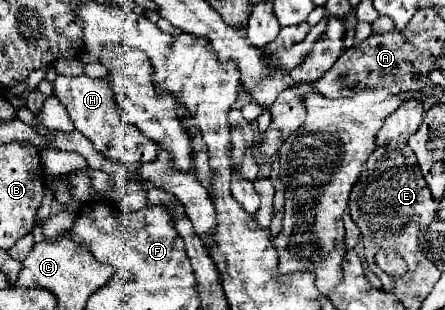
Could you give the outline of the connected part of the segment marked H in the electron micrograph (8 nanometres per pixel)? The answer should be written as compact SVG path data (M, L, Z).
M59 74L53 82L53 94L63 102L67 112L73 116L77 130L81 134L85 134L93 142L93 146L107 158L115 158L123 164L155 160L159 146L155 146L155 142L151 142L133 124L123 122L123 116L119 114L119 104L115 102L115 92L113 92L113 86L109 80Z

